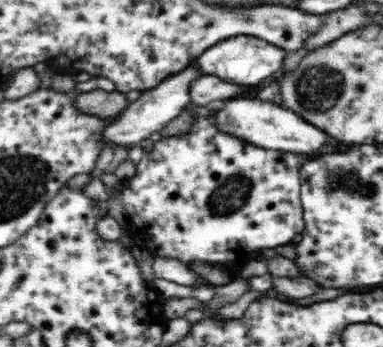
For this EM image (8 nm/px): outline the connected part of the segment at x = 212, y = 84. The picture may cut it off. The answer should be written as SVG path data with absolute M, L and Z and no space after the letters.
M216 75L201 76L192 85L192 102L196 105L206 106L210 101L233 99L243 91L240 84L224 82Z

